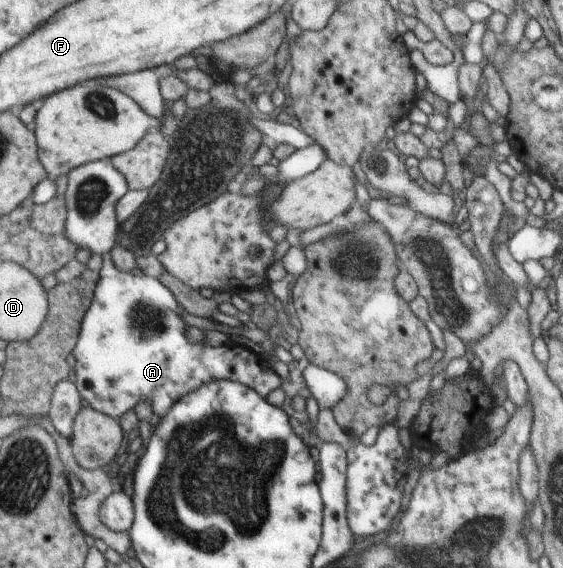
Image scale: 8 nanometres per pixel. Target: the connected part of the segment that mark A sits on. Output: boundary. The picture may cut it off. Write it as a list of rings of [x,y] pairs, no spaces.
[[[110,252],[102,258],[94,297],[82,318],[78,339],[72,350],[76,360],[74,385],[89,406],[111,418],[119,419],[142,398],[149,398],[152,410],[161,418],[177,399],[209,381],[237,381],[265,398],[269,392],[281,386],[283,380],[259,353],[250,352],[243,345],[233,342],[214,348],[189,339],[191,330],[179,317],[181,309],[184,309],[176,303],[171,291],[158,278],[143,274],[133,276],[117,270],[111,261]]]

